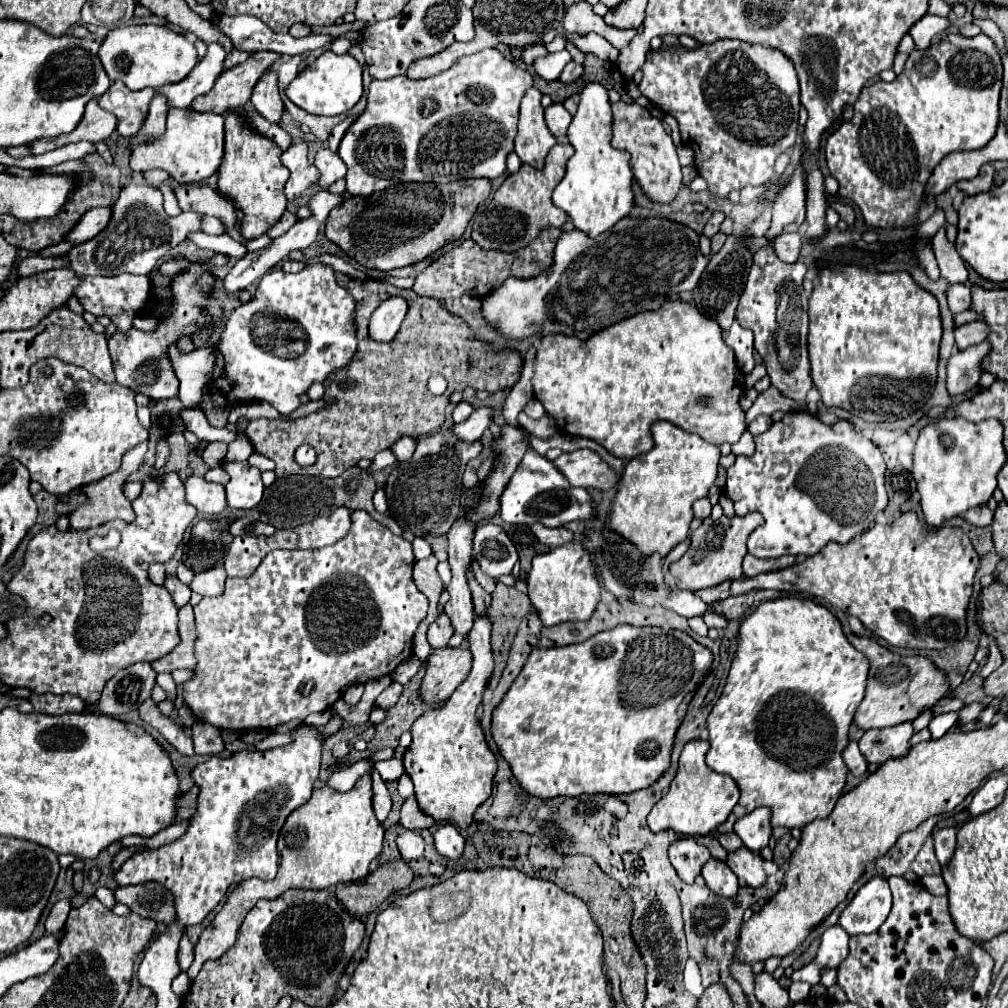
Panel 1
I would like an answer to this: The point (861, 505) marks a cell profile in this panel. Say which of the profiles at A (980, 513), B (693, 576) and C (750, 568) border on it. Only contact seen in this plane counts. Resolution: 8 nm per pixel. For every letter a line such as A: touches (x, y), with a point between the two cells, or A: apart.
A: apart
B: touches (755, 528)
C: touches (770, 557)

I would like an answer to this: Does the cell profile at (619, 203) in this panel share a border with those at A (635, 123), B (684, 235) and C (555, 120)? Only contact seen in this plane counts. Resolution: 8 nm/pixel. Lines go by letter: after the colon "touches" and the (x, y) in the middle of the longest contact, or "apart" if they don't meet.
A: touches (619, 148)
B: touches (600, 233)
C: touches (569, 124)

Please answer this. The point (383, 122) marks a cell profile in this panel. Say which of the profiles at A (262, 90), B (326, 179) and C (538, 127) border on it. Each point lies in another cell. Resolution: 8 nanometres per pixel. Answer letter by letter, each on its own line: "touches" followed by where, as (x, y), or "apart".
A: apart
B: touches (343, 163)
C: touches (518, 118)

